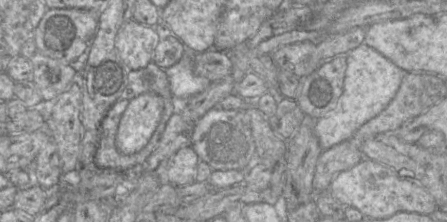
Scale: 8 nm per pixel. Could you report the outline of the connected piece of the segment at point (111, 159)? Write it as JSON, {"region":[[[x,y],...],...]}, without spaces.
{"region":[[[120,99],[118,101],[116,101],[110,107],[106,116],[102,120],[99,144],[98,144],[98,148],[97,148],[97,151],[94,156],[94,164],[99,169],[113,169],[119,173],[122,173],[124,171],[127,171],[127,170],[133,168],[135,165],[141,165],[144,162],[146,162],[148,160],[149,156],[151,155],[151,153],[157,147],[159,140],[161,138],[161,135],[165,130],[166,124],[167,124],[168,120],[170,119],[170,117],[172,116],[172,114],[171,114],[168,117],[166,123],[161,123],[158,130],[154,131],[151,139],[146,144],[146,146],[143,147],[138,153],[134,153],[131,155],[124,155],[117,150],[115,140],[116,140],[116,134],[117,134],[120,119],[122,117],[123,112],[125,111],[125,109],[128,106],[128,102],[129,102],[128,100],[120,100]]]}

